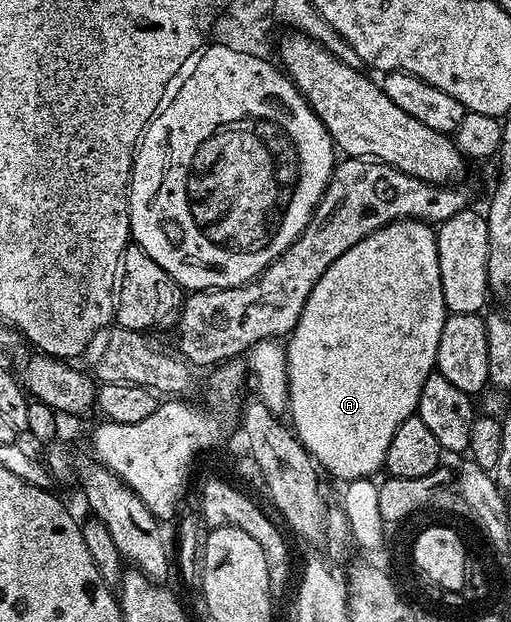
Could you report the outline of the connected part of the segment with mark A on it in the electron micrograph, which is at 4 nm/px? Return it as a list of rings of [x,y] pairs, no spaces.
[[[409,219],[409,220],[393,220],[393,222],[392,222],[392,223],[391,223],[391,224],[385,224],[385,226],[384,226],[384,227],[383,227],[383,228],[377,228],[377,230],[375,230],[375,232],[373,232],[373,233],[372,233],[372,234],[368,234],[368,235],[367,235],[367,236],[366,236],[366,237],[364,237],[364,239],[362,239],[362,240],[361,240],[361,241],[360,241],[360,242],[356,242],[356,246],[352,246],[352,247],[351,247],[351,248],[349,248],[349,249],[348,249],[348,250],[344,250],[344,254],[340,254],[340,258],[336,258],[336,262],[332,262],[332,266],[328,266],[328,270],[324,270],[324,274],[323,274],[323,275],[322,275],[322,277],[321,277],[321,278],[320,278],[320,282],[316,282],[316,286],[312,286],[312,294],[308,294],[308,302],[304,302],[304,310],[303,310],[303,311],[302,311],[302,313],[301,313],[301,314],[300,314],[300,318],[299,318],[299,319],[298,319],[298,324],[297,324],[297,325],[296,325],[296,327],[294,327],[294,330],[293,330],[293,332],[291,332],[291,333],[290,333],[290,335],[289,335],[289,337],[288,337],[288,339],[287,339],[287,340],[286,340],[286,341],[285,341],[285,344],[284,344],[284,347],[285,347],[285,349],[286,349],[286,373],[287,373],[287,374],[288,374],[288,390],[289,390],[289,391],[290,391],[290,399],[289,399],[289,401],[288,401],[288,413],[289,413],[289,412],[290,412],[290,416],[289,416],[289,415],[288,415],[288,420],[289,420],[289,423],[290,423],[290,424],[291,424],[291,425],[292,425],[292,427],[293,427],[293,429],[294,429],[294,435],[295,435],[295,436],[297,436],[297,438],[298,438],[298,440],[299,440],[299,442],[300,442],[300,443],[302,443],[302,444],[303,444],[303,446],[305,446],[305,447],[306,447],[306,451],[307,451],[307,452],[309,452],[309,453],[310,453],[310,455],[311,455],[311,456],[313,456],[313,457],[314,457],[314,459],[315,459],[315,461],[316,461],[316,463],[317,463],[317,465],[318,465],[318,467],[319,467],[319,469],[322,469],[322,470],[325,470],[325,471],[326,471],[326,468],[327,468],[327,470],[328,470],[328,471],[330,471],[330,472],[331,472],[331,474],[332,474],[332,475],[334,475],[334,476],[335,476],[335,478],[336,478],[336,479],[338,479],[338,480],[342,480],[342,481],[341,481],[341,482],[349,482],[349,481],[352,481],[352,480],[358,480],[358,479],[366,479],[366,480],[369,480],[369,479],[371,479],[371,478],[374,478],[374,477],[377,477],[377,475],[376,475],[376,474],[377,474],[377,472],[378,472],[378,471],[379,471],[379,472],[380,472],[380,473],[381,473],[381,472],[382,472],[382,471],[383,471],[383,469],[385,469],[385,467],[386,467],[386,459],[387,459],[387,458],[388,458],[388,446],[392,446],[392,434],[396,434],[396,430],[400,430],[400,426],[401,426],[401,425],[402,425],[402,423],[403,423],[403,422],[405,422],[405,420],[406,420],[406,419],[408,419],[408,417],[409,417],[409,416],[412,416],[412,415],[415,415],[415,413],[417,413],[417,411],[418,411],[418,403],[419,403],[419,402],[420,402],[420,390],[424,390],[424,382],[425,382],[425,381],[426,381],[426,379],[427,379],[427,378],[429,378],[429,377],[430,377],[430,374],[431,374],[431,372],[433,372],[433,371],[435,371],[435,368],[436,368],[436,365],[437,365],[437,362],[438,362],[438,347],[439,347],[439,346],[440,346],[440,330],[444,330],[444,322],[445,322],[445,321],[446,321],[446,318],[447,318],[447,315],[448,315],[448,313],[447,313],[447,311],[446,311],[446,303],[445,303],[445,302],[444,302],[444,290],[443,290],[443,289],[442,289],[442,287],[441,287],[441,286],[440,286],[440,258],[439,258],[439,257],[438,257],[438,237],[437,237],[437,235],[436,235],[436,232],[435,232],[435,229],[434,229],[434,228],[433,228],[433,227],[431,227],[431,225],[430,225],[430,224],[429,224],[429,223],[427,223],[427,221],[424,221],[424,220],[412,220],[412,219]]]

